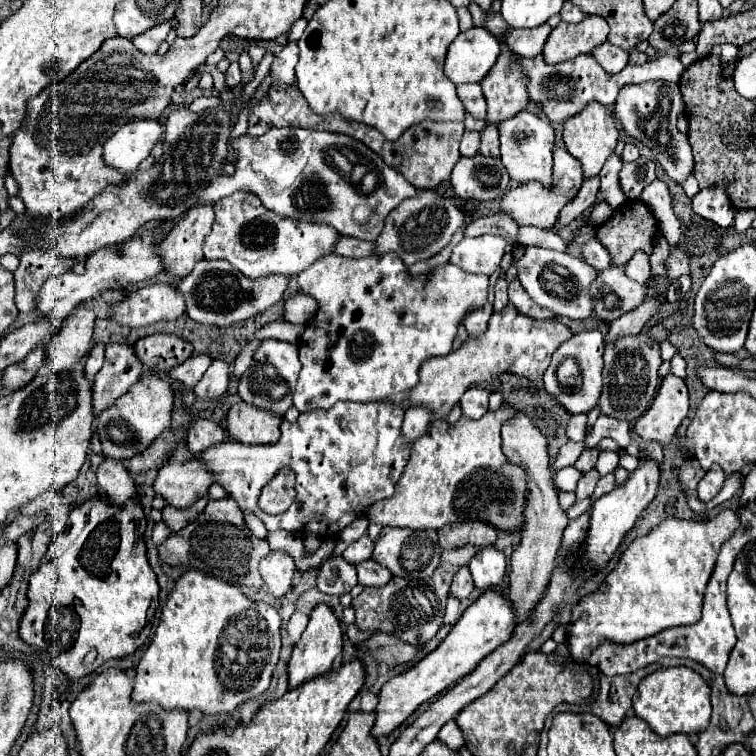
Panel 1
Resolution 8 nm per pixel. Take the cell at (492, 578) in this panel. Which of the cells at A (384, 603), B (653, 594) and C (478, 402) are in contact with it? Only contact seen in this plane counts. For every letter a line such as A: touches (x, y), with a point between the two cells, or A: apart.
A: touches (473, 556)
B: apart
C: apart

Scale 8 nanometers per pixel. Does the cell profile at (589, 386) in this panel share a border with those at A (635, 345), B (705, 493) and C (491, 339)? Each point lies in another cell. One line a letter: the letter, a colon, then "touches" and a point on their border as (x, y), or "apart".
A: touches (601, 374)
B: apart
C: touches (553, 353)

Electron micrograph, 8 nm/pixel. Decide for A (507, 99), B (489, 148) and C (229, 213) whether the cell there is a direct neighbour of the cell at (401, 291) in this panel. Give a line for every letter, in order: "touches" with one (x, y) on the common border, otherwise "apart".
A: apart
B: apart
C: touches (314, 262)

